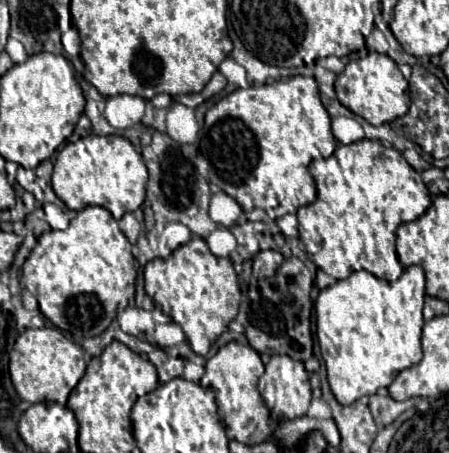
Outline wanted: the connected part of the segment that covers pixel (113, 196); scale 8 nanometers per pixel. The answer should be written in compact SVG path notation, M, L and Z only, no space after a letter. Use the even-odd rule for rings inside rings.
M89 134L77 142L67 142L55 160L53 190L69 210L83 210L85 206L101 206L121 220L125 212L135 212L145 200L147 166L133 144L123 136Z

